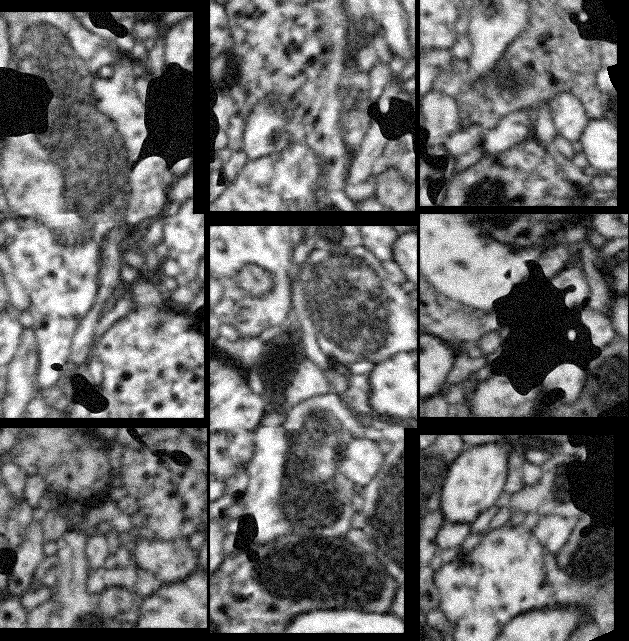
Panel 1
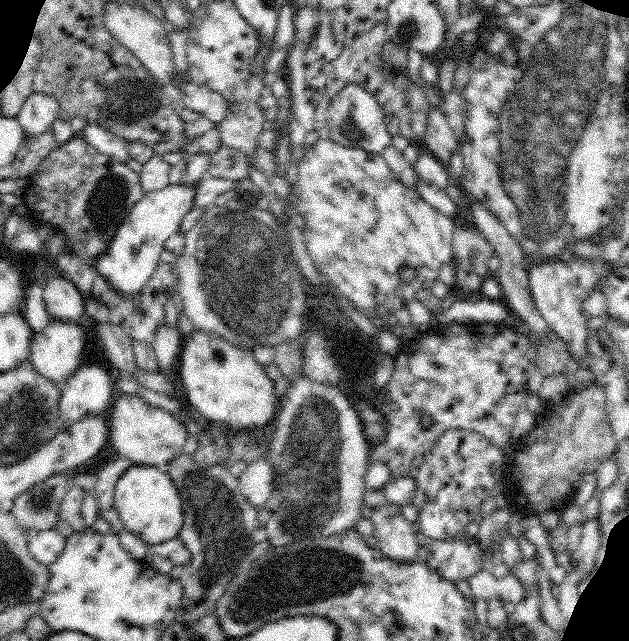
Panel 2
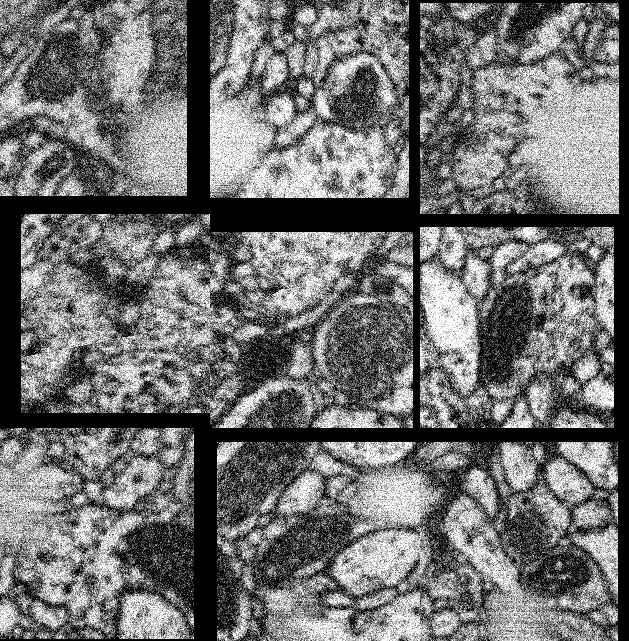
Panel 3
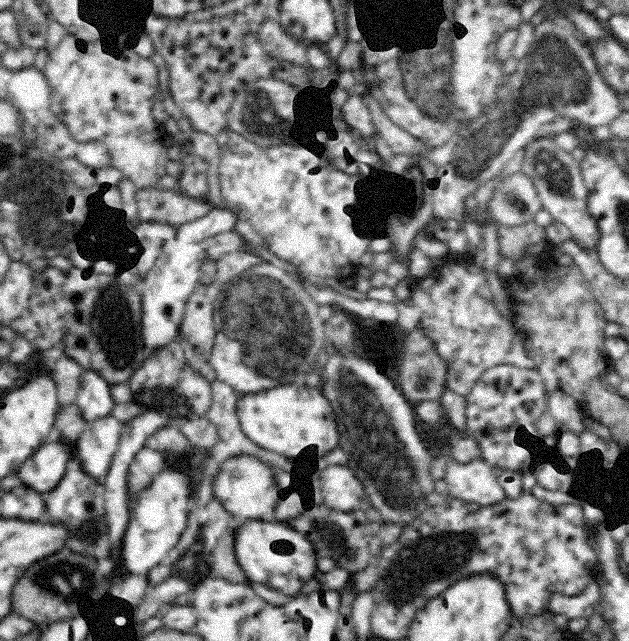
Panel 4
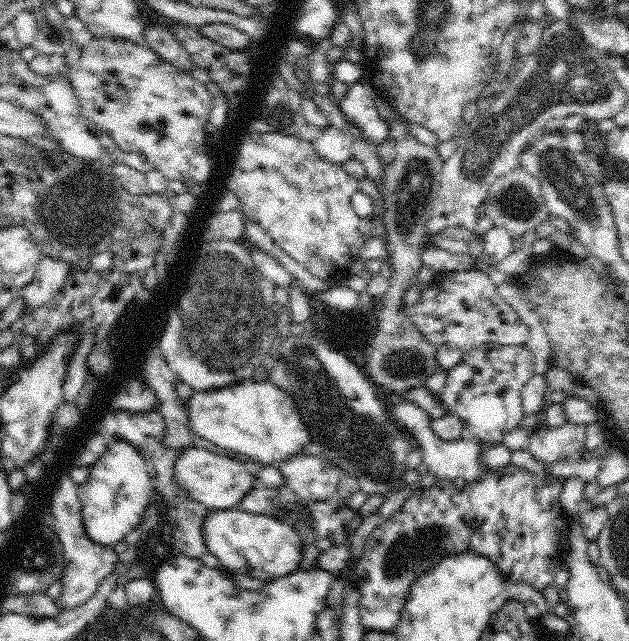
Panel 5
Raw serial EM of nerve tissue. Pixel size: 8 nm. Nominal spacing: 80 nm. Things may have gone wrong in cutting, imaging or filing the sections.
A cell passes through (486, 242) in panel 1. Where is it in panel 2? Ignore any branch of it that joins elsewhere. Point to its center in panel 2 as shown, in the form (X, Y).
(137, 245)

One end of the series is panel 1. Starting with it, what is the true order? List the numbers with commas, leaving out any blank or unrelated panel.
1, 2, 3, 4, 5

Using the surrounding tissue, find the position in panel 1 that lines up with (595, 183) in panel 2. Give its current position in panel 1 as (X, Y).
(36, 194)

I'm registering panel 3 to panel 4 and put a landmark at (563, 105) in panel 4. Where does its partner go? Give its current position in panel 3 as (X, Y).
(41, 108)

